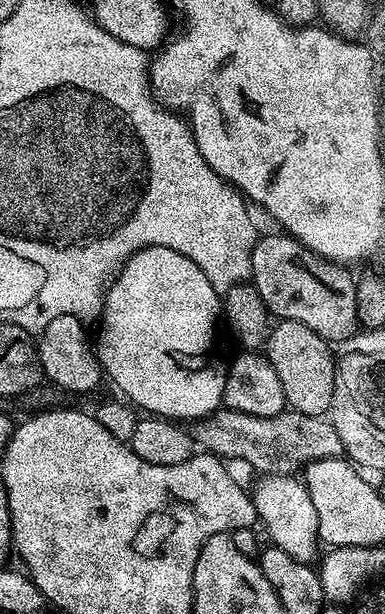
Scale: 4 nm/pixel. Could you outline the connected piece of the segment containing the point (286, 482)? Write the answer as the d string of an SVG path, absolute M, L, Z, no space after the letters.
M268 475L260 478L252 499L256 516L264 523L276 547L282 547L290 556L303 562L312 562L313 555L319 546L319 530L317 529L317 509L309 496L306 484L300 478L290 475Z

